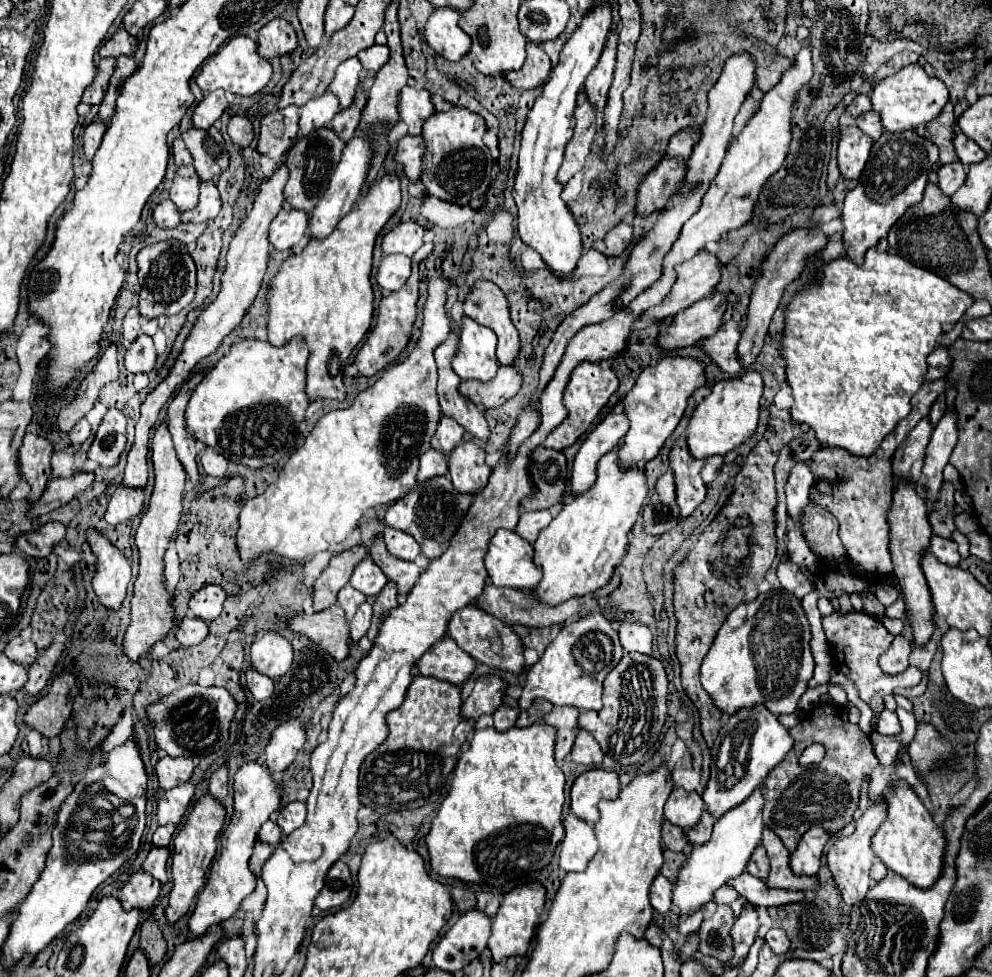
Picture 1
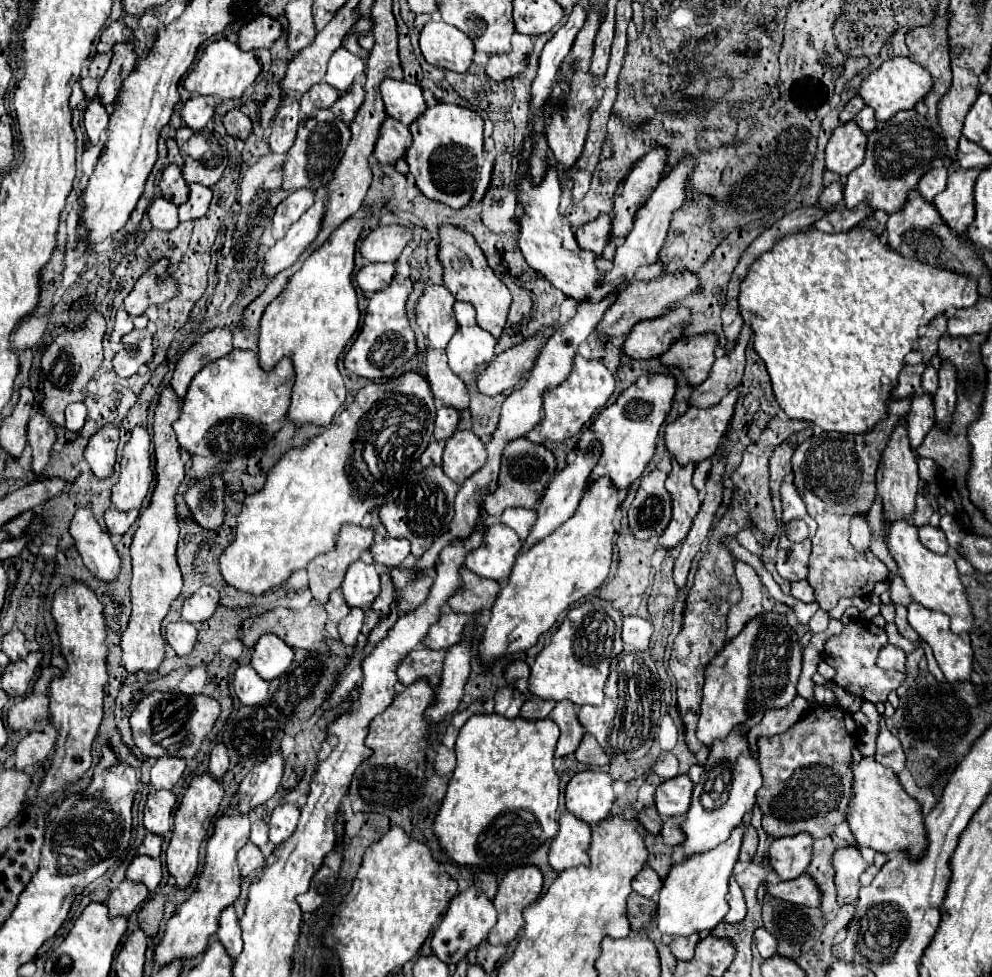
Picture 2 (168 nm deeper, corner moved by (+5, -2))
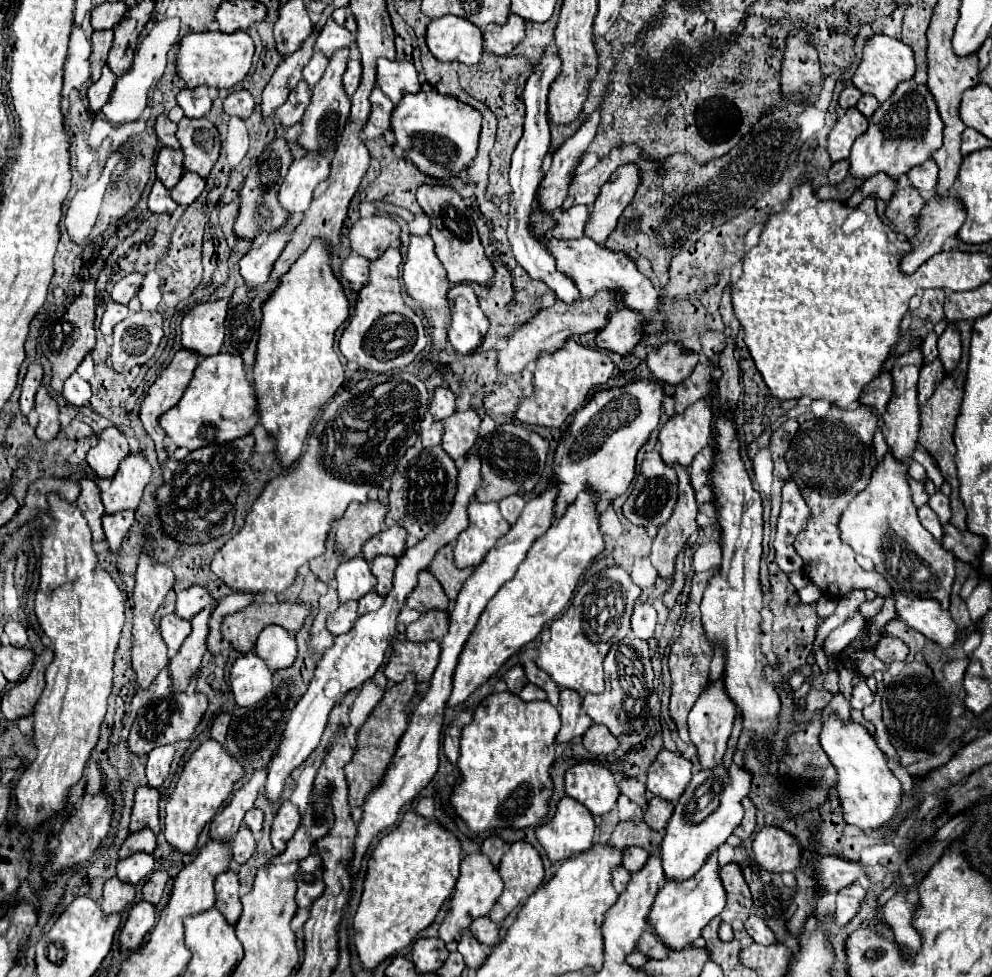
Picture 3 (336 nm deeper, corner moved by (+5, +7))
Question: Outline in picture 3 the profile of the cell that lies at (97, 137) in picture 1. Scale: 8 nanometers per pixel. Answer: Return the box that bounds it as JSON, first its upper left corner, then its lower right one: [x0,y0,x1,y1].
[87,66,117,114]

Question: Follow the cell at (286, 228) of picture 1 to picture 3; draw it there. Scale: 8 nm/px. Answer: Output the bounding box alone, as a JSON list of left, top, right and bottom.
[279,156,329,214]

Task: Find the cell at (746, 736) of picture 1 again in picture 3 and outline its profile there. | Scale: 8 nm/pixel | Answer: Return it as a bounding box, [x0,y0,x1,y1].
[661,762,753,880]

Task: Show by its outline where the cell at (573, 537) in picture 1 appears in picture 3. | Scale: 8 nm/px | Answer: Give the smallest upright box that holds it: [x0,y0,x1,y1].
[449,490,605,708]

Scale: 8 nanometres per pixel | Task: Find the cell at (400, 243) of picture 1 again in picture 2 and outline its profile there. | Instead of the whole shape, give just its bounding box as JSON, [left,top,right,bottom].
[361,225,411,261]

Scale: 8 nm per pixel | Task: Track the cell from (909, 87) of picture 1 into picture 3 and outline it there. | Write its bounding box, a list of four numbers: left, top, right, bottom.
[853,34,915,102]

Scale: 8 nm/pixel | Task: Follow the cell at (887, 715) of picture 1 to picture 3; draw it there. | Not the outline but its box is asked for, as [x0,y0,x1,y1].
[851,680,873,708]

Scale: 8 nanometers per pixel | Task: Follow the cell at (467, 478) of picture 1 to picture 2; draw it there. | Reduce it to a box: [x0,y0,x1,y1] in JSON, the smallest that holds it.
[443,431,485,485]

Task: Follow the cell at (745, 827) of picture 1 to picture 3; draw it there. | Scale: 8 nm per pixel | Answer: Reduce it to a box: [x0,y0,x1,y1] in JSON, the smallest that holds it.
[649,852,725,950]

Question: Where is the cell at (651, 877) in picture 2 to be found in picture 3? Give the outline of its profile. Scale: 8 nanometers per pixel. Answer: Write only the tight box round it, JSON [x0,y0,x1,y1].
[623,846,649,874]

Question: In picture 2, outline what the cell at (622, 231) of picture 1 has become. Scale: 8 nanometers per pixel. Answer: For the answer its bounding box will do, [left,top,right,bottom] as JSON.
[575,215,611,255]

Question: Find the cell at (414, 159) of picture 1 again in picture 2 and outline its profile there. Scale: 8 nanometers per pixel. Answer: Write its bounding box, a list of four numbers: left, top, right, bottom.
[375,117,411,163]

